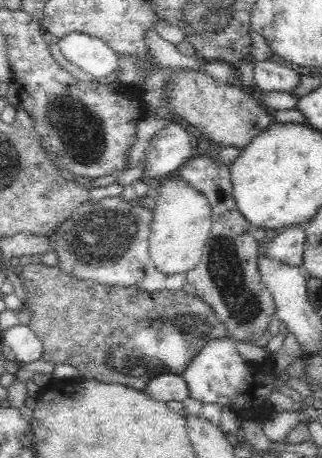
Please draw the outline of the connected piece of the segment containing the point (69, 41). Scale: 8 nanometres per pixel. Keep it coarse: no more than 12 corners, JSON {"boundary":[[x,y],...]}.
{"boundary":[[70,32],[57,44],[69,63],[95,78],[119,70],[97,37]]}

